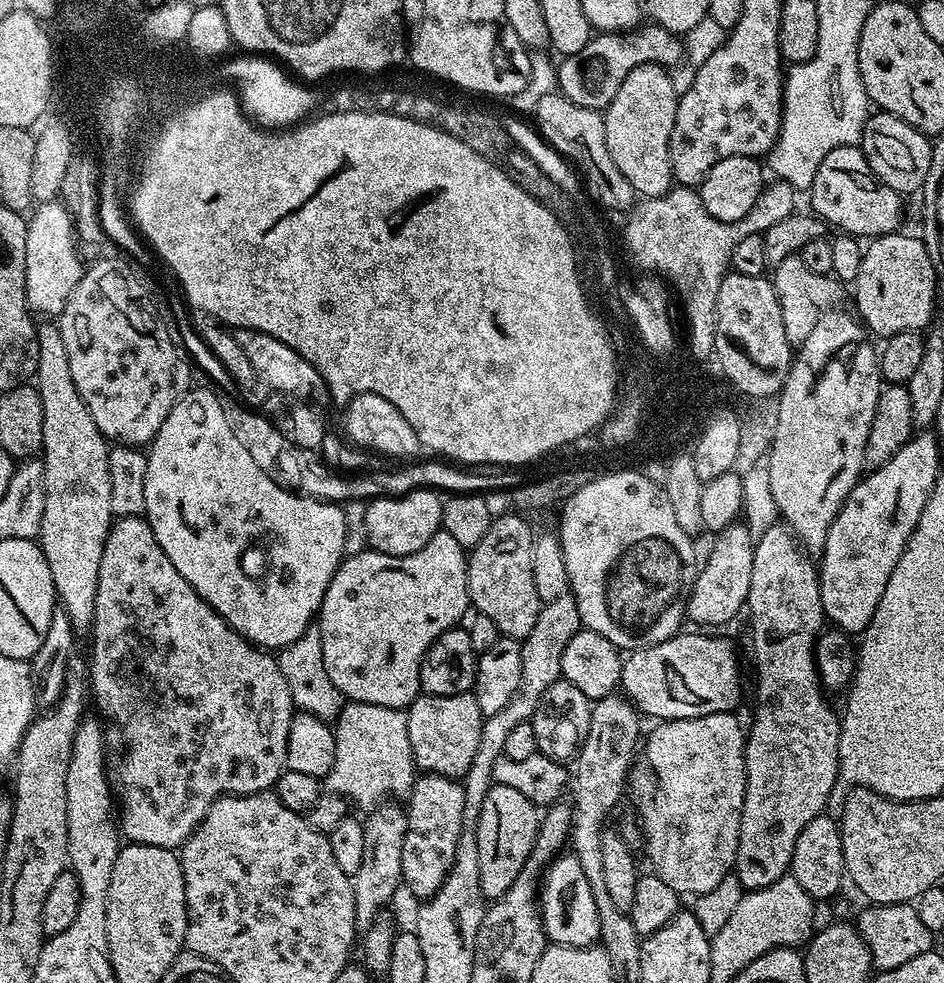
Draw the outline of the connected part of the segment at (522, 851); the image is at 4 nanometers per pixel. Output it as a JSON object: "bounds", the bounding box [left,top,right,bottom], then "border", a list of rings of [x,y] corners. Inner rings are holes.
{"bounds":[474,783,541,901],"border":[[[493,783],[474,825],[478,846],[478,882],[482,894],[489,901],[498,899],[510,890],[510,886],[514,886],[514,878],[518,878],[522,866],[526,866],[526,858],[536,841],[541,819],[537,805],[532,804],[530,798],[518,794],[518,790],[510,786]]]}

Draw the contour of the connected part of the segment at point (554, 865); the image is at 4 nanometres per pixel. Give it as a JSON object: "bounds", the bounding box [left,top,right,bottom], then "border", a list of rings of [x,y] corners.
{"bounds":[538,854,600,948],"border":[[[561,854],[548,865],[538,893],[540,920],[544,923],[544,935],[551,943],[565,944],[575,948],[591,948],[600,939],[598,930],[598,910],[590,895],[590,882],[578,866],[578,858],[571,854]]]}

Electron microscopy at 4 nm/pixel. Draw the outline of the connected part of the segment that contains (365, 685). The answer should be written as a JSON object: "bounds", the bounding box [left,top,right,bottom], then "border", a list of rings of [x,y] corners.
{"bounds":[318,530,469,709],"border":[[[443,530],[414,554],[391,556],[365,550],[347,557],[330,578],[318,613],[326,674],[348,700],[407,709],[421,695],[420,663],[426,650],[443,632],[457,627],[469,608],[466,549]]]}

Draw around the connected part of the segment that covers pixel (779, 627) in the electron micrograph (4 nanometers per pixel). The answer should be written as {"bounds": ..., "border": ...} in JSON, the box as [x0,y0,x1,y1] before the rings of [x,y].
{"bounds":[734,522,840,890],"border":[[[777,522],[770,526],[761,537],[754,540],[754,570],[750,573],[750,594],[746,605],[746,617],[752,623],[752,656],[756,659],[756,713],[752,716],[752,725],[747,725],[744,741],[744,769],[746,770],[746,794],[742,806],[742,822],[738,838],[738,854],[734,869],[734,880],[741,884],[741,889],[751,890],[765,888],[770,882],[778,882],[778,878],[789,875],[792,867],[792,851],[798,840],[799,832],[811,819],[823,813],[829,807],[830,794],[838,786],[840,775],[840,759],[838,758],[838,738],[840,737],[840,716],[824,701],[825,689],[820,682],[820,673],[816,670],[816,637],[820,635],[826,624],[822,610],[822,594],[820,593],[820,578],[818,568],[810,561],[809,553],[805,552],[800,541],[793,536],[792,531],[783,523]]]}

